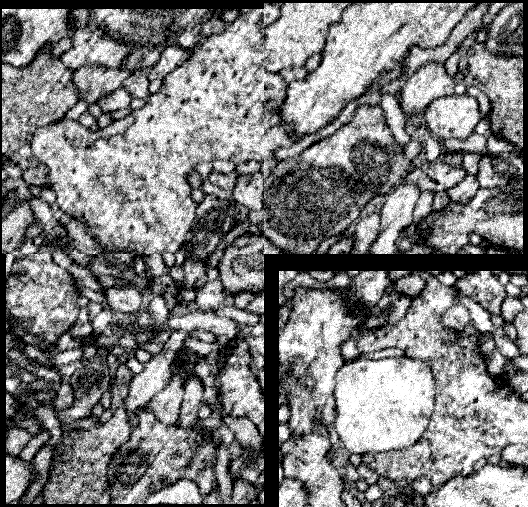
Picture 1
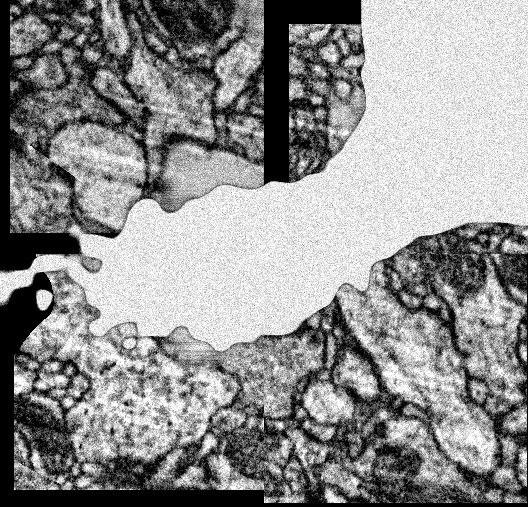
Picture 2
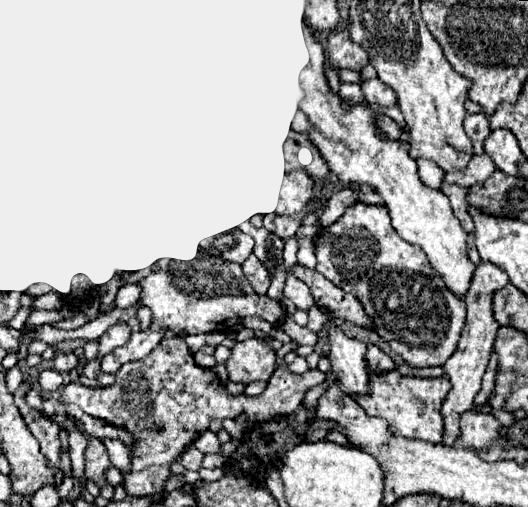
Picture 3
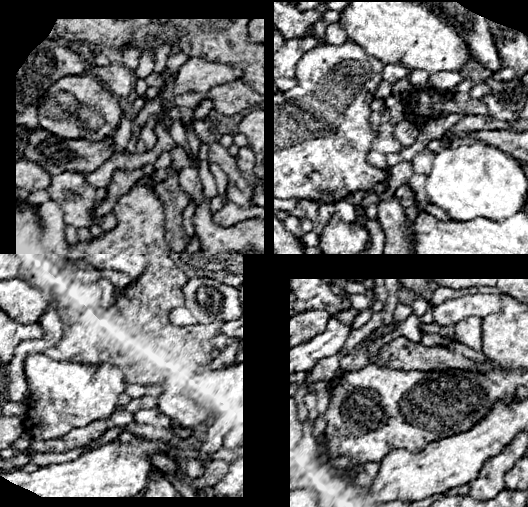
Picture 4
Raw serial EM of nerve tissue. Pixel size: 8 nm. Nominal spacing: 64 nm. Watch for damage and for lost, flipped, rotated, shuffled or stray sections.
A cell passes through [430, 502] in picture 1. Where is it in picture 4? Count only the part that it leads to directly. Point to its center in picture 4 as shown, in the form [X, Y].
[390, 27]

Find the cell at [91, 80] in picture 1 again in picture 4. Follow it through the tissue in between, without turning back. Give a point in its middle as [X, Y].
[15, 295]

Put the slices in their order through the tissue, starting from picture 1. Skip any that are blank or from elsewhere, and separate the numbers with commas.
1, 2, 3, 4

